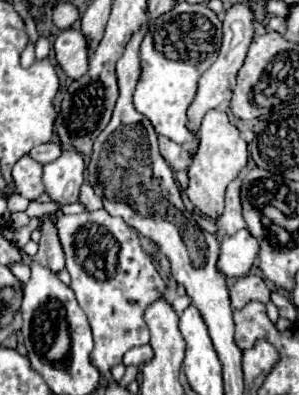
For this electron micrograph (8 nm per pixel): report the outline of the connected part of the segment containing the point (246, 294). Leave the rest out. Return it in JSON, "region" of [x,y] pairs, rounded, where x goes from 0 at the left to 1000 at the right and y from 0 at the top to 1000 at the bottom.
{"region":[[[826,696],[813,706],[799,706],[773,732],[773,772],[779,782],[806,782],[819,777],[833,762],[860,757],[873,767],[900,762],[900,732],[886,722],[886,711],[860,696]]]}

